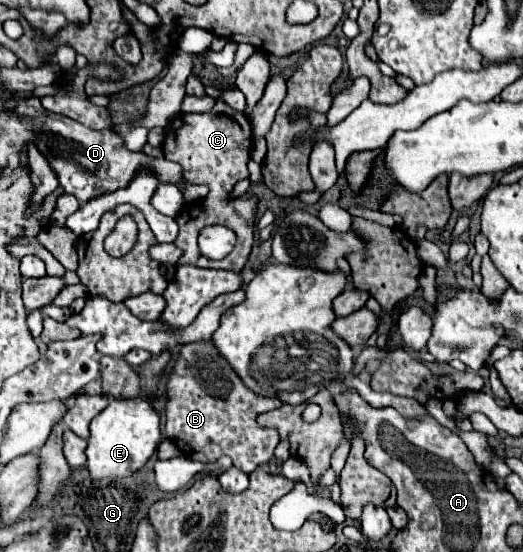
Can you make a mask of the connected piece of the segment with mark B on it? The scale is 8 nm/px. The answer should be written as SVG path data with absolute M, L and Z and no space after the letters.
M211 341L187 343L179 351L173 373L167 383L167 437L175 441L179 451L199 463L217 463L219 457L231 457L233 465L245 473L273 459L279 443L277 429L265 429L255 423L259 413L277 409L281 399L251 393L227 361L217 353Z

